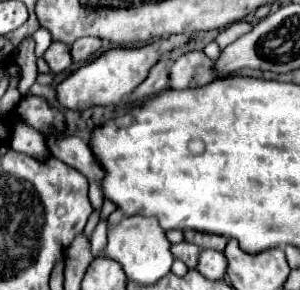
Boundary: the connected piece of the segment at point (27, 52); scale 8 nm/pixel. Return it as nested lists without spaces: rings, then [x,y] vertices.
[[[26,37],[20,47],[16,49],[16,63],[22,67],[22,77],[20,77],[20,83],[18,83],[18,91],[22,97],[26,97],[30,93],[30,87],[32,83],[36,81],[36,57],[34,57],[34,39],[32,37]]]

